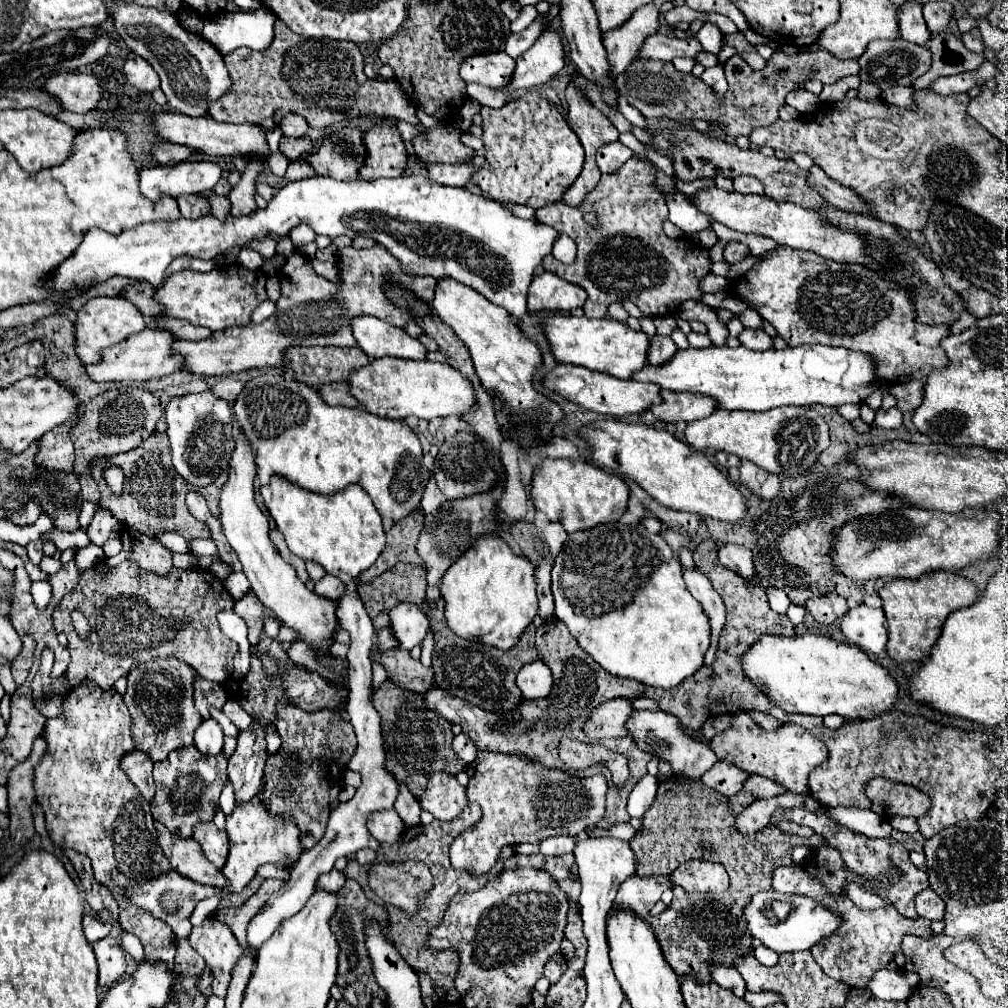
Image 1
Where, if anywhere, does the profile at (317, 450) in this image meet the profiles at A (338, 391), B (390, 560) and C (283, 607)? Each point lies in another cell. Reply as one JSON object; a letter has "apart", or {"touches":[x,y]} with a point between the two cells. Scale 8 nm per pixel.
{"A":{"touches":[332,404]},"B":{"touches":[407,515]},"C":{"touches":[252,451]}}

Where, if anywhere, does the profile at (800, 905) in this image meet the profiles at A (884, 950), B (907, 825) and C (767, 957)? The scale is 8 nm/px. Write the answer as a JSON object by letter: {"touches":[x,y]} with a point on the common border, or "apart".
{"A":{"touches":[819,904]},"B":"apart","C":{"touches":[770,948]}}

